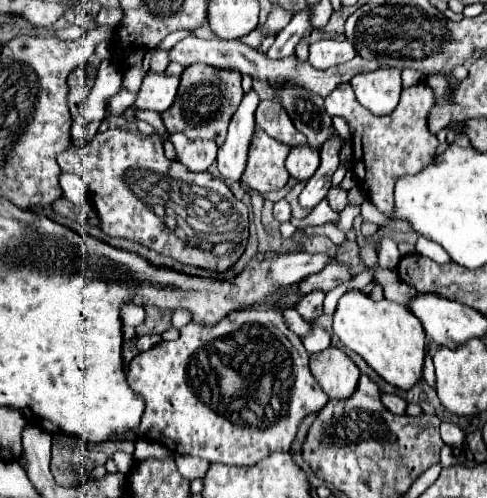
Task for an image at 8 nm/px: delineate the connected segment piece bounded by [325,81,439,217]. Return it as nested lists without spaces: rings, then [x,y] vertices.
[[[349,83],[339,85],[327,99],[325,109],[331,117],[347,119],[353,133],[353,171],[359,179],[359,187],[373,201],[373,205],[389,217],[393,211],[393,187],[395,181],[405,173],[417,173],[417,169],[429,165],[435,159],[435,149],[439,145],[437,137],[425,129],[425,117],[433,107],[433,89],[427,83],[417,83],[401,91],[401,101],[391,115],[377,117],[359,105]]]

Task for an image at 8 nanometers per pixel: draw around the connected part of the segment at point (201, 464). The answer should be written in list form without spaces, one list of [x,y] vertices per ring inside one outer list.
[[[177,455],[175,461],[177,461],[177,467],[183,473],[183,477],[187,477],[189,481],[193,481],[197,477],[203,477],[207,473],[207,469],[209,469],[209,463],[205,459],[201,459],[201,457]]]

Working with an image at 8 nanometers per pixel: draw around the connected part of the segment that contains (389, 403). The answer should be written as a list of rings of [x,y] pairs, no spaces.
[[[385,393],[381,395],[381,403],[393,415],[403,415],[405,413],[405,407],[407,407],[407,403],[401,397],[397,397],[397,395],[385,395]]]

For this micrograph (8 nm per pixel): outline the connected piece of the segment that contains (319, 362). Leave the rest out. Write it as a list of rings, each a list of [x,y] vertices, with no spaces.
[[[327,347],[309,359],[313,377],[331,399],[347,399],[353,395],[359,381],[359,369],[339,347]]]

